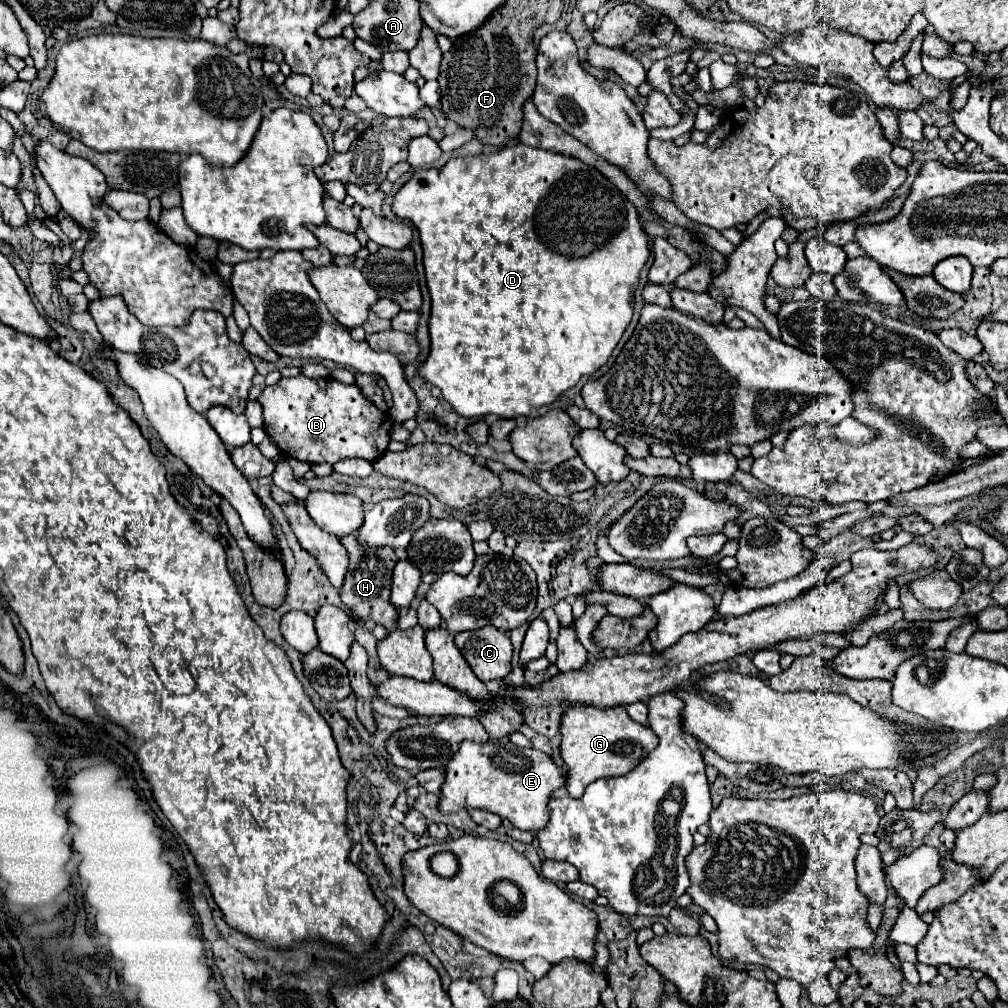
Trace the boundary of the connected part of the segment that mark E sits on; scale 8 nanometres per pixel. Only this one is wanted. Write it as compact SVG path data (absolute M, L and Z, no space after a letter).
M463 740L459 750L443 768L443 784L439 792L439 812L451 814L459 810L487 810L507 818L515 828L537 832L547 820L547 802L553 792L565 784L565 770L555 766L553 760L535 748L519 748L515 744L475 744Z

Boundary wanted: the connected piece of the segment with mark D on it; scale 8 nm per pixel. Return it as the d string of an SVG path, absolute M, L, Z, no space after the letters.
M513 144L499 148L491 154L451 158L443 168L421 168L411 180L395 194L393 212L411 220L419 230L423 244L423 264L427 286L431 292L431 352L419 374L437 386L451 408L465 418L479 418L487 414L497 414L501 418L529 416L531 410L555 402L565 390L573 388L583 374L593 374L611 356L613 348L621 340L625 328L633 316L633 292L639 284L639 272L649 258L649 238L641 226L639 212L635 204L611 184L597 168L559 152L549 152L541 148L531 148L525 144Z

